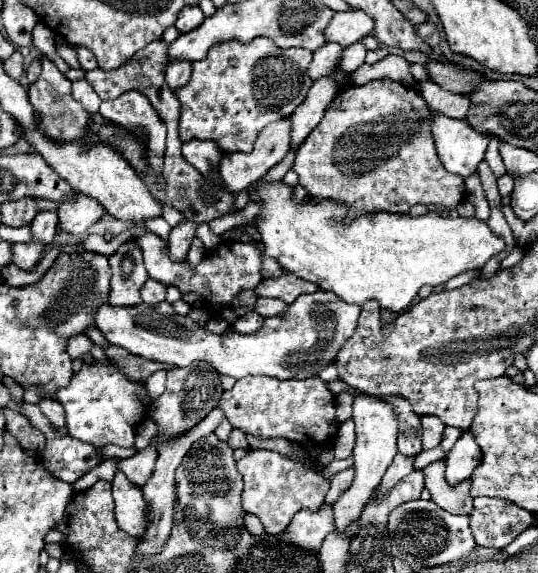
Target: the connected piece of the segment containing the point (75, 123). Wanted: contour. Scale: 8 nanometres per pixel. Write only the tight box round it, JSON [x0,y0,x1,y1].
[29,59,109,143]

